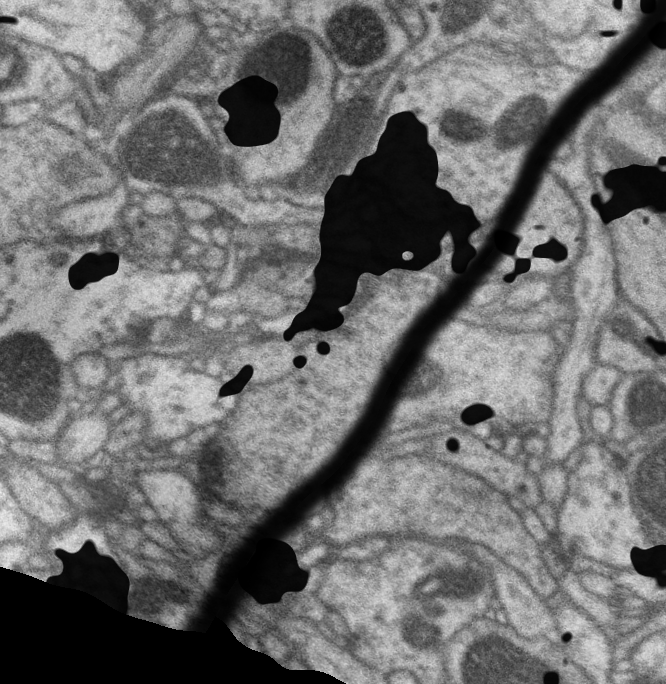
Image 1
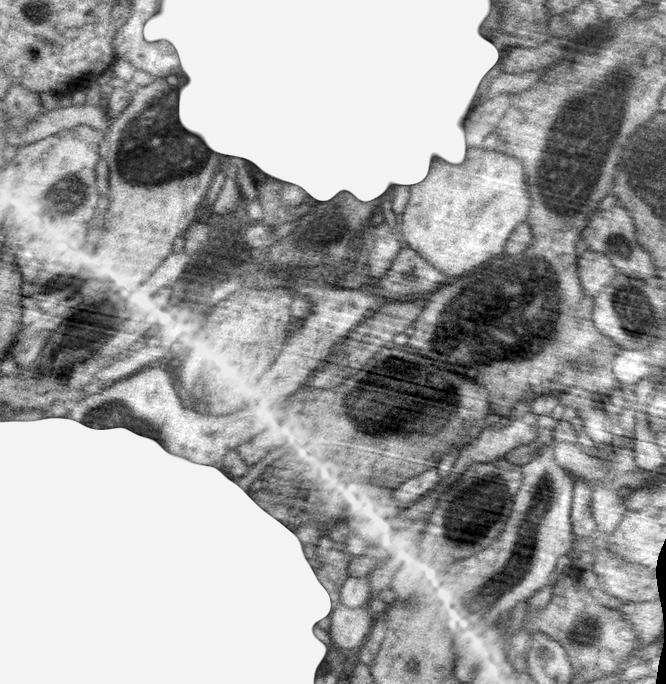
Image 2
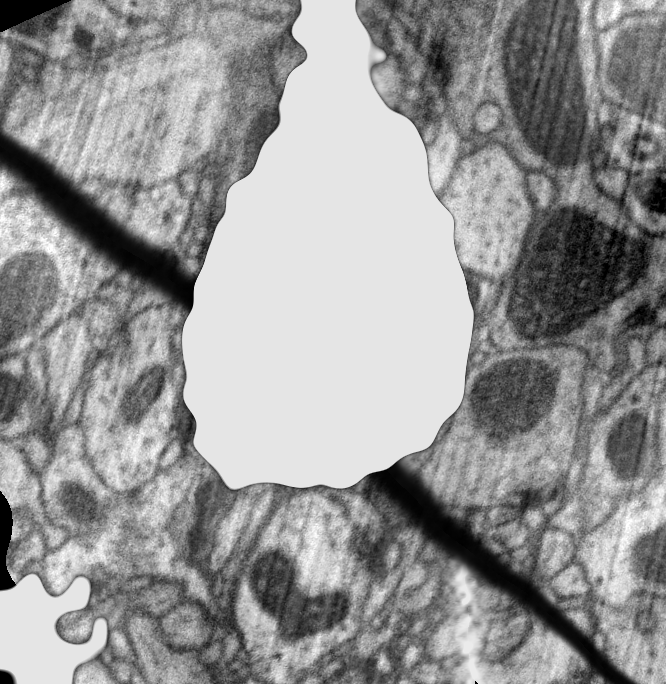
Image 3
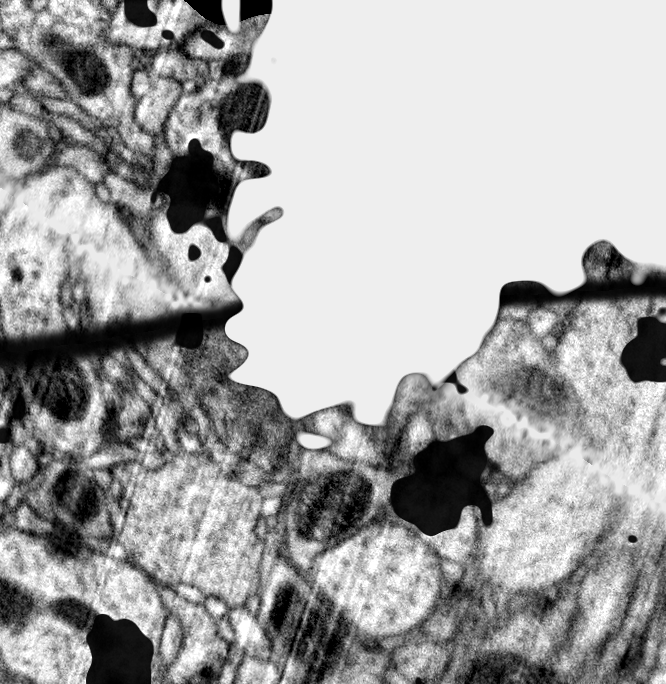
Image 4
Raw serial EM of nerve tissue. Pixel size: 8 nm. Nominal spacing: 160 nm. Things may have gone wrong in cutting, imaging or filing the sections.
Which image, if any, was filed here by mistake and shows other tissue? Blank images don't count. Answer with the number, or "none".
none

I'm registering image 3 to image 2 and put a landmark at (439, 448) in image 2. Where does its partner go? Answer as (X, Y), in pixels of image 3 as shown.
(574, 423)

